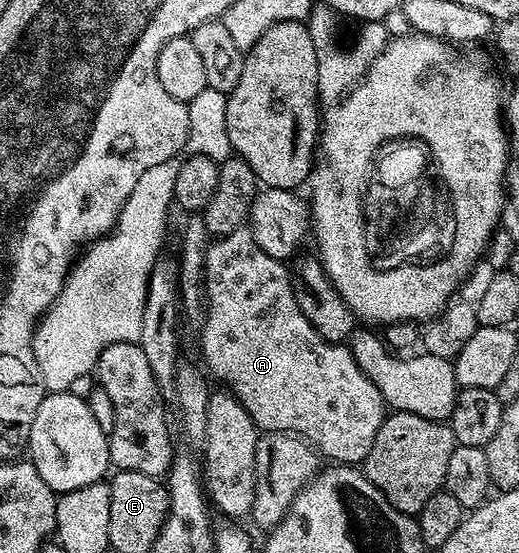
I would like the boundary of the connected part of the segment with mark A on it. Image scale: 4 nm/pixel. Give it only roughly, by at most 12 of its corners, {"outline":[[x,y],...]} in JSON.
{"outline":[[243,227],[206,248],[202,357],[259,430],[361,466],[388,416]]}

